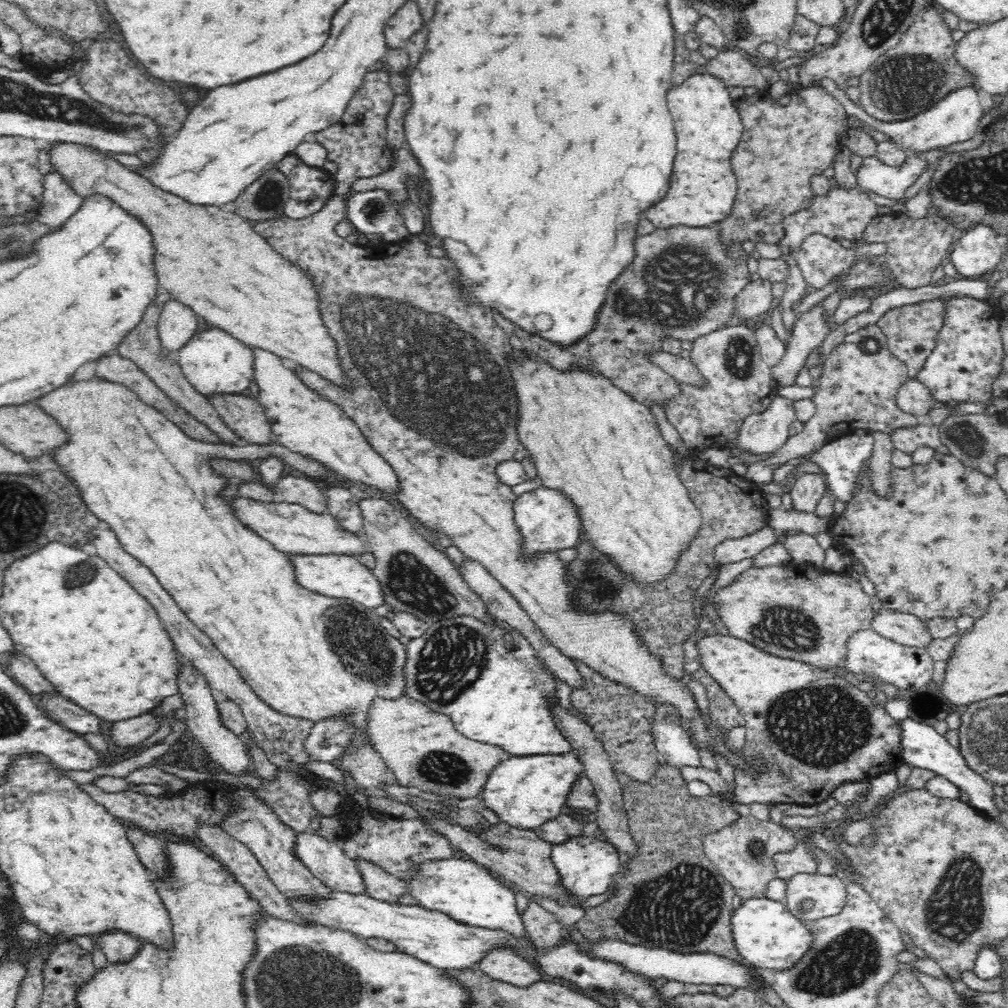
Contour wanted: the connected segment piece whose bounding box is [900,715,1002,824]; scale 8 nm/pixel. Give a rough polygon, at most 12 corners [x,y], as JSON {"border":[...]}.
{"border":[[906,715],[901,755],[970,796],[970,805],[1002,824],[994,788],[971,770],[945,736]]}

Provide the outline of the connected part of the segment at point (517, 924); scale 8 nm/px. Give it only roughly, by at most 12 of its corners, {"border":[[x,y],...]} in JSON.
{"border":[[474,860],[398,877],[414,902],[470,928],[526,935],[515,893]]}

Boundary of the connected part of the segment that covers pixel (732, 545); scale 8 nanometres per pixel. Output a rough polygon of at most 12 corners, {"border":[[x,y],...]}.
{"border":[[768,525],[722,541],[714,557],[722,565],[750,560],[778,544]]}

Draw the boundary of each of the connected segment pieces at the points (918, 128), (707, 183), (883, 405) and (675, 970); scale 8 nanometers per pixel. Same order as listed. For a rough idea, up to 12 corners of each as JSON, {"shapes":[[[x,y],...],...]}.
{"shapes":[[[830,78],[818,85],[847,117],[911,154],[970,140],[984,110],[978,90],[952,89],[909,120],[882,123]],[[722,77],[668,92],[678,152],[660,228],[730,214],[744,126]],[[876,323],[847,334],[815,381],[814,416],[746,479],[856,428],[918,426],[897,405],[907,366]],[[617,938],[586,953],[630,975],[730,984],[758,993],[760,970],[715,952],[673,952]]]}

